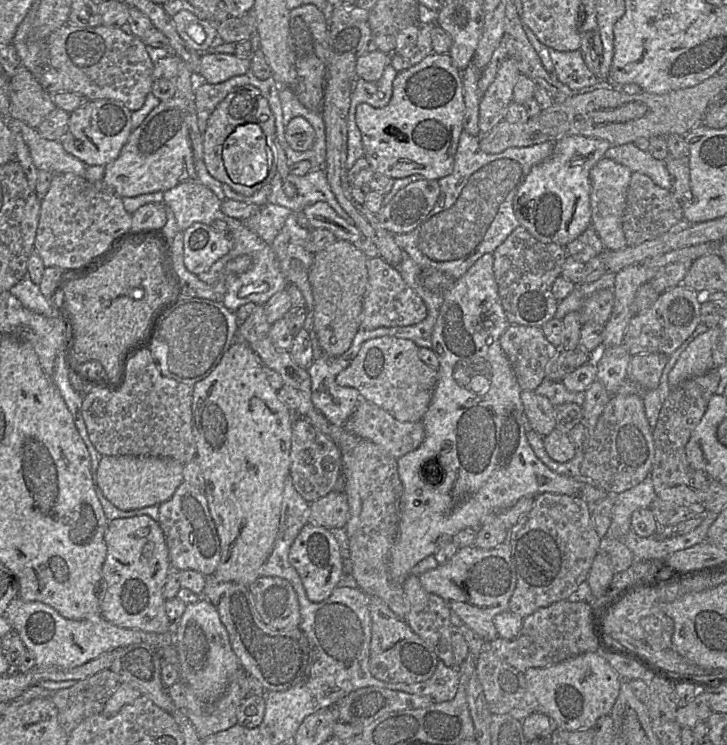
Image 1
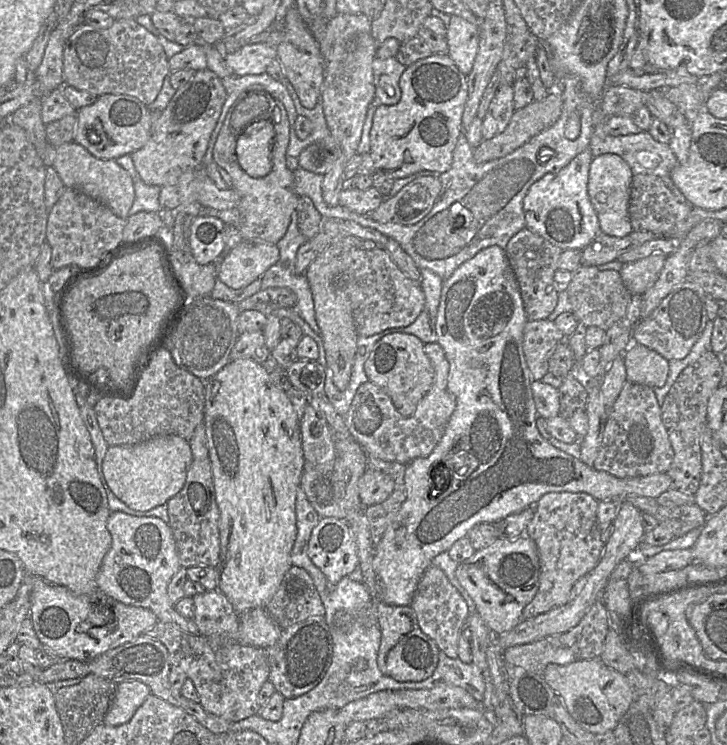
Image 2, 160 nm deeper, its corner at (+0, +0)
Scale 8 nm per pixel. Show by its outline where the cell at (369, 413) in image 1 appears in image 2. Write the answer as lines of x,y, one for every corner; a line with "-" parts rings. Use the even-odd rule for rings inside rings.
437,342
425,343
424,352
433,367
434,381
410,417
403,417
395,408
390,396
371,381
366,381
357,389
351,406
344,416
344,422
351,436
368,456
407,464
416,458
429,456
443,437
456,408
455,397
447,389
449,362
443,348

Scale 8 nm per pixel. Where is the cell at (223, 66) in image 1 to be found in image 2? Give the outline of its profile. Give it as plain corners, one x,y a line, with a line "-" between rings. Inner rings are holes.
266,42
246,44
239,50
226,54
224,58
232,75
262,74
277,59
277,49

